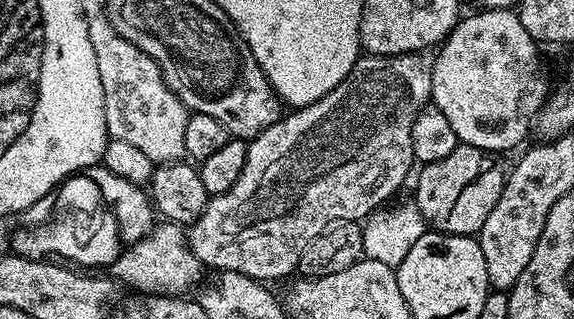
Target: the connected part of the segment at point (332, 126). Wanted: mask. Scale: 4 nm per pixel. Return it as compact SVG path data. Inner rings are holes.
M429 52L420 53L401 53L395 57L376 57L373 55L359 56L358 62L352 67L352 71L344 78L339 85L324 99L312 103L303 109L295 109L287 112L275 125L268 127L264 132L258 134L247 144L248 159L244 163L244 171L240 171L240 179L228 187L228 191L213 194L207 200L204 211L194 220L194 224L188 229L188 242L191 251L194 252L196 259L207 270L213 271L226 270L228 272L239 272L263 283L272 283L278 281L281 277L289 278L295 272L300 263L300 255L304 255L304 247L316 239L329 225L335 221L356 221L361 222L370 216L383 204L386 197L386 185L394 181L402 181L415 168L416 162L414 152L412 151L412 123L416 123L418 112L425 109L431 100L434 57Z

